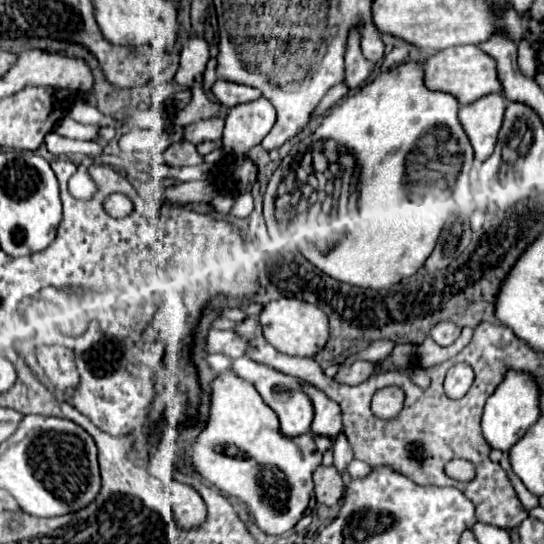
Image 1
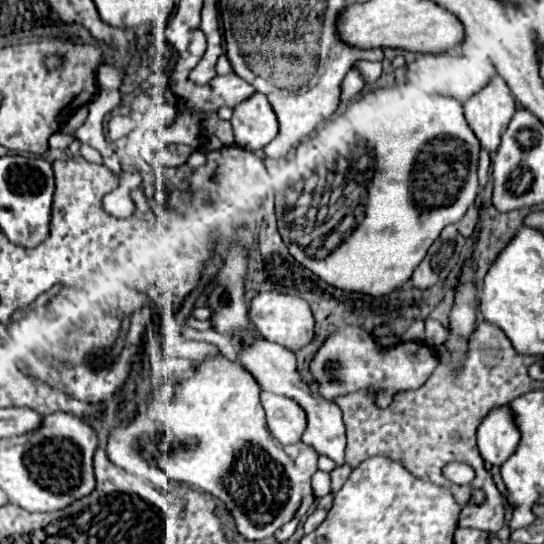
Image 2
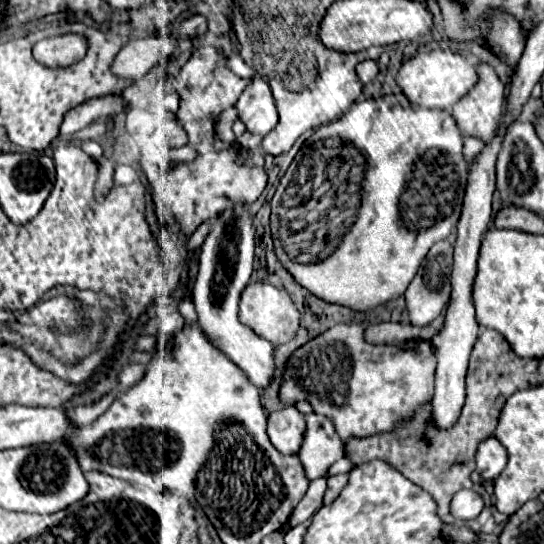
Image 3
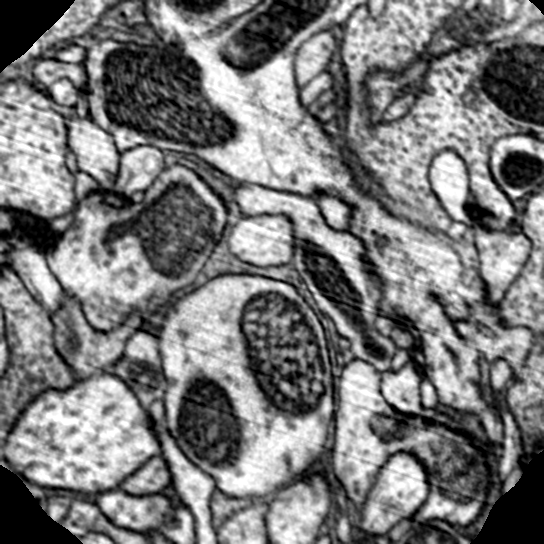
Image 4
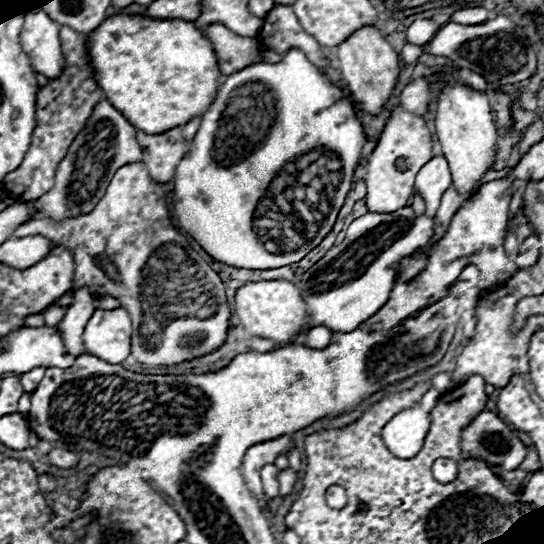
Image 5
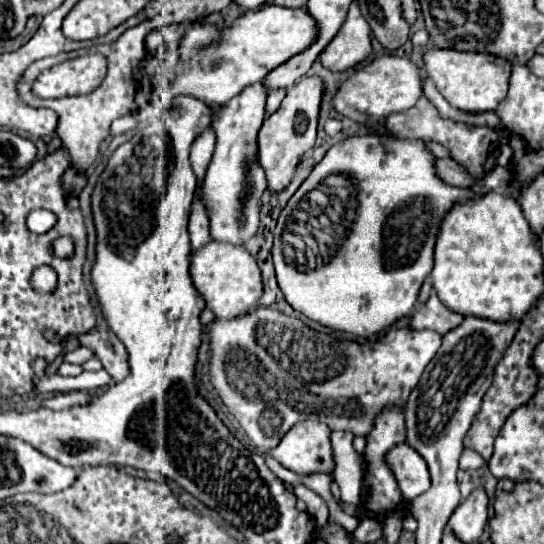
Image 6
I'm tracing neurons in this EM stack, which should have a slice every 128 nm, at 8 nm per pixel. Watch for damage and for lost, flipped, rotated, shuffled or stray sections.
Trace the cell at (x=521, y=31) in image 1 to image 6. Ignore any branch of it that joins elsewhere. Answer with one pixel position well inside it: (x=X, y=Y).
(x=216, y=63)

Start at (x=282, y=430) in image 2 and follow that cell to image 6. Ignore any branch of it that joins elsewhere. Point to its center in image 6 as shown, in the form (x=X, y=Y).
(x=308, y=449)

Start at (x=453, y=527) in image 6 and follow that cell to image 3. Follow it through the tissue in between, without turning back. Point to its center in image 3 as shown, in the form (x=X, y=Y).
(x=492, y=459)

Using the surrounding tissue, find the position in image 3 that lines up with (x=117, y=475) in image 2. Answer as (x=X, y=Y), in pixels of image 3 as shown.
(x=112, y=478)

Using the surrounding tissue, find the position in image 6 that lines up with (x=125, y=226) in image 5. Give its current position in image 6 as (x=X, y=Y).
(x=385, y=376)

